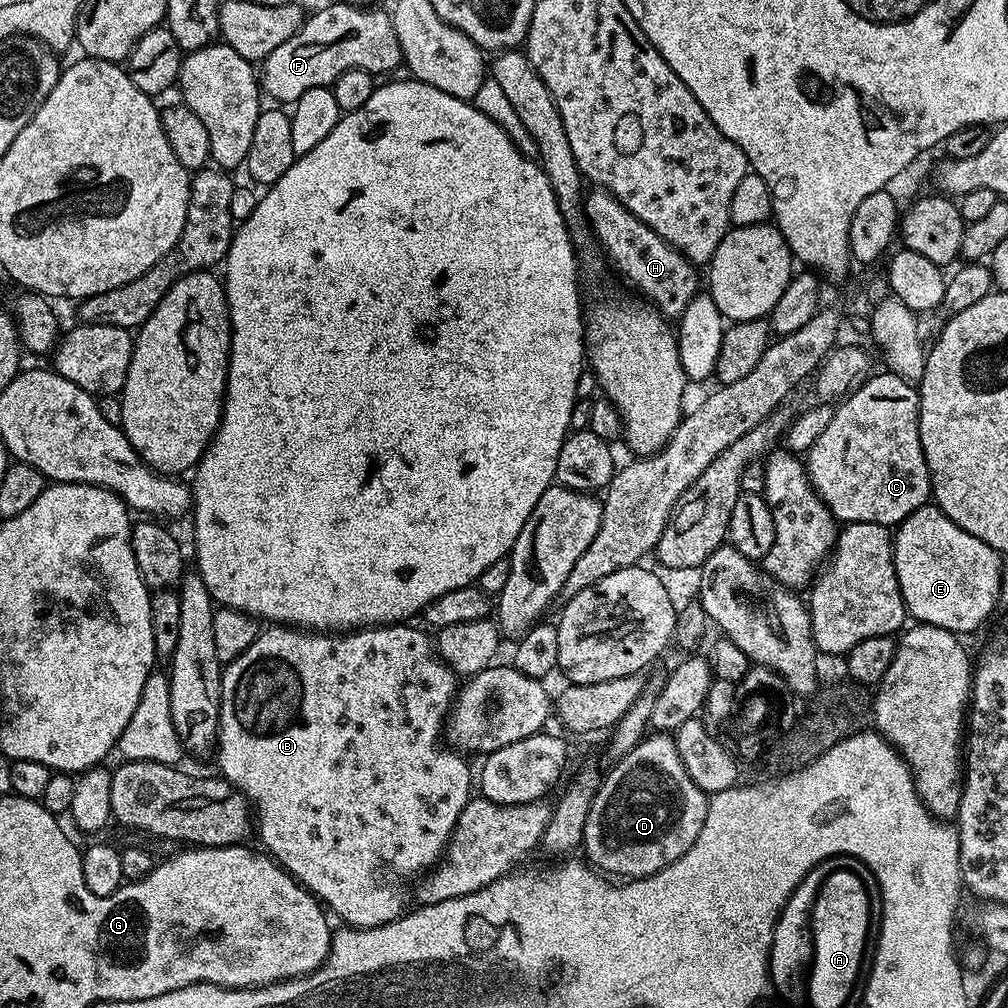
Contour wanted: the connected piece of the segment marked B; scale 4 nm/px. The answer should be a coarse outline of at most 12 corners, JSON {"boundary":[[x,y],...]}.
{"boundary":[[408,622],[268,626],[219,775],[353,928],[404,915],[474,796]]}

